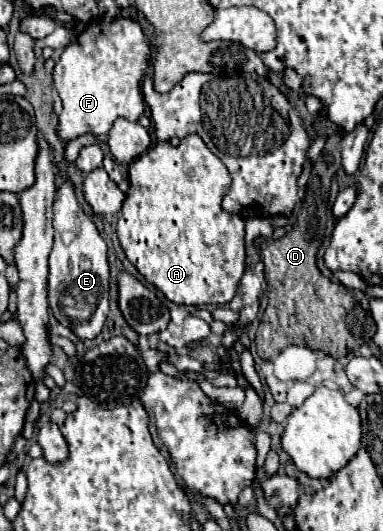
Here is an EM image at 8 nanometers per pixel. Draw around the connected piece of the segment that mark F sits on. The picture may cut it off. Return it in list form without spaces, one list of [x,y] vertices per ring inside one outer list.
[[[96,18],[88,28],[64,48],[54,66],[54,84],[62,100],[56,134],[62,142],[76,140],[82,134],[108,134],[116,118],[136,122],[144,112],[140,80],[148,68],[150,46],[138,22],[116,18],[112,24]]]

